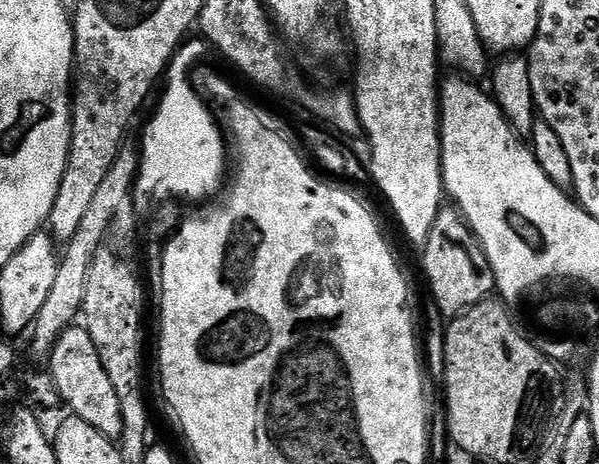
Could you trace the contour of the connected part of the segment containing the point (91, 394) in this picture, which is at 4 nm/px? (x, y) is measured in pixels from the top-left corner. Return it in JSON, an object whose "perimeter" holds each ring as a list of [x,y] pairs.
{"perimeter":[[[72,326],[61,333],[49,363],[49,374],[61,394],[63,404],[71,407],[70,415],[89,422],[89,426],[101,430],[101,434],[119,437],[123,432],[121,402],[117,398],[117,390],[113,390],[113,382],[109,382],[109,374],[105,374],[105,366],[101,366],[97,346],[93,346],[93,338],[86,327]]]}

